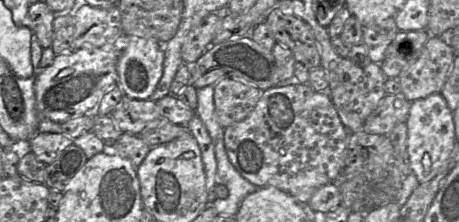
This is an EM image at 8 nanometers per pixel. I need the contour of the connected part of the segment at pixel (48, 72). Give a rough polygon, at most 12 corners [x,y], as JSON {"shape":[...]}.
{"shape":[[120,47],[55,55],[35,79],[39,118],[93,112]]}

